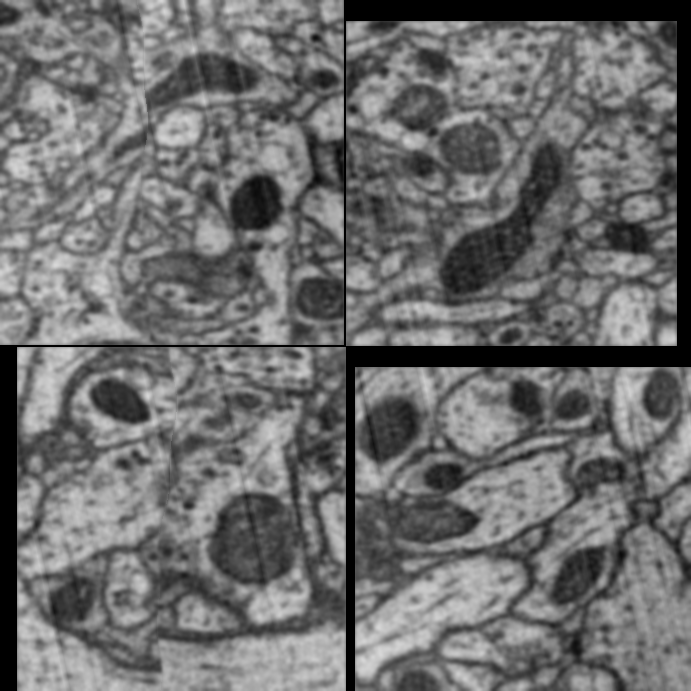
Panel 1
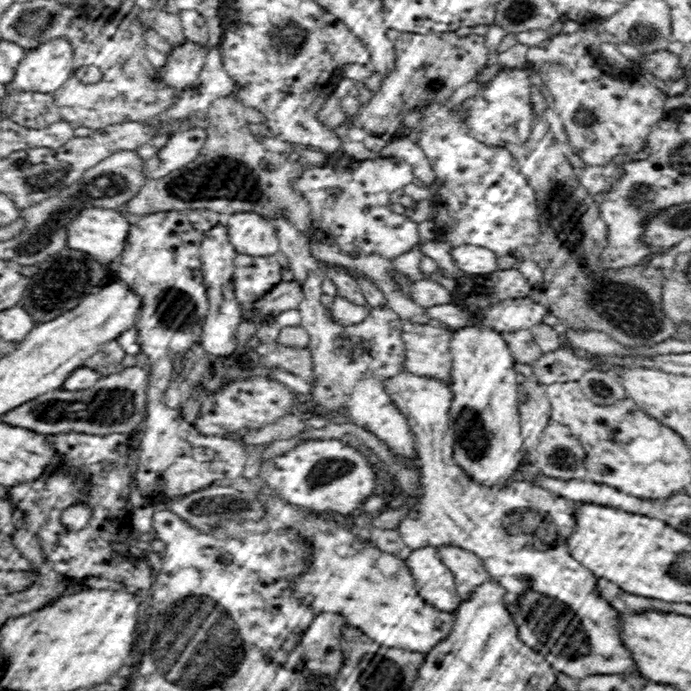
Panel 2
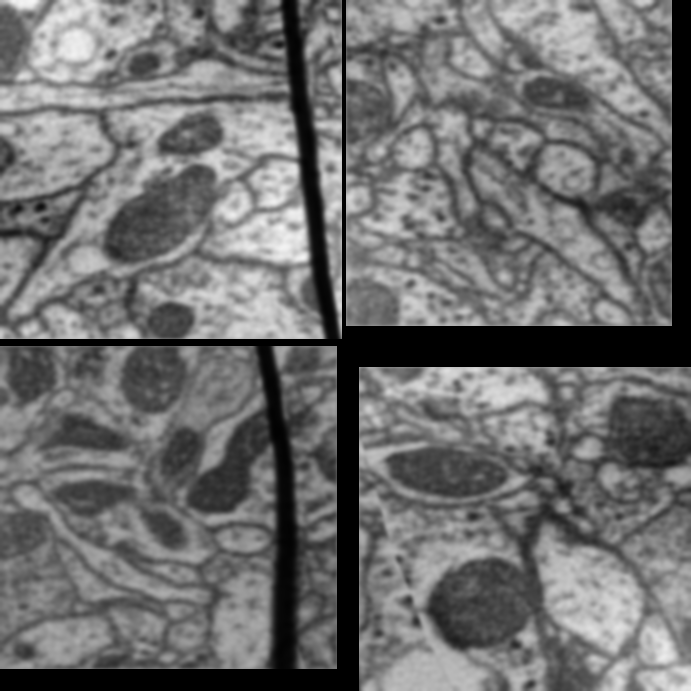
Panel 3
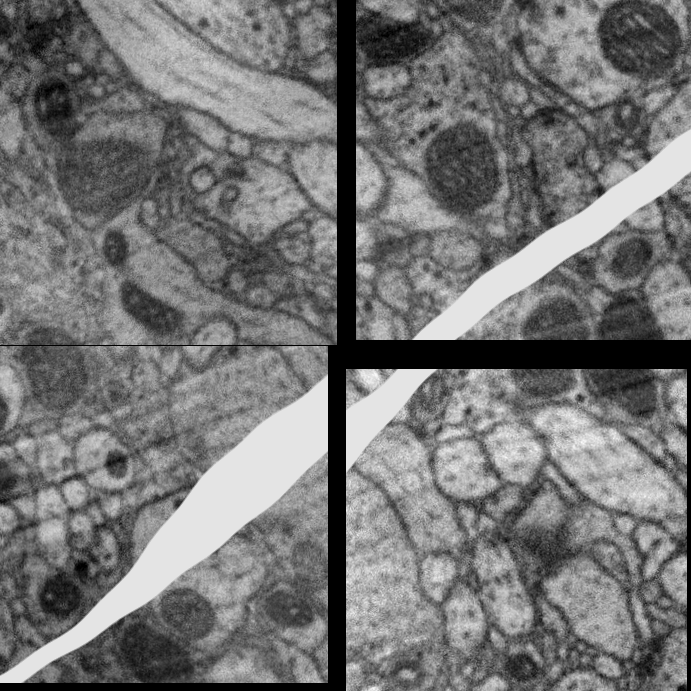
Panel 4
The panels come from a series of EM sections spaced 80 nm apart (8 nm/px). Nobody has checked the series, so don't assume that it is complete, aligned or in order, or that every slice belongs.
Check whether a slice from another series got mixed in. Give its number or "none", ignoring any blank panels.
4

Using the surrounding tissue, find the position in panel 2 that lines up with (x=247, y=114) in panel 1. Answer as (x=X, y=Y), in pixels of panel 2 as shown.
(x=185, y=221)

